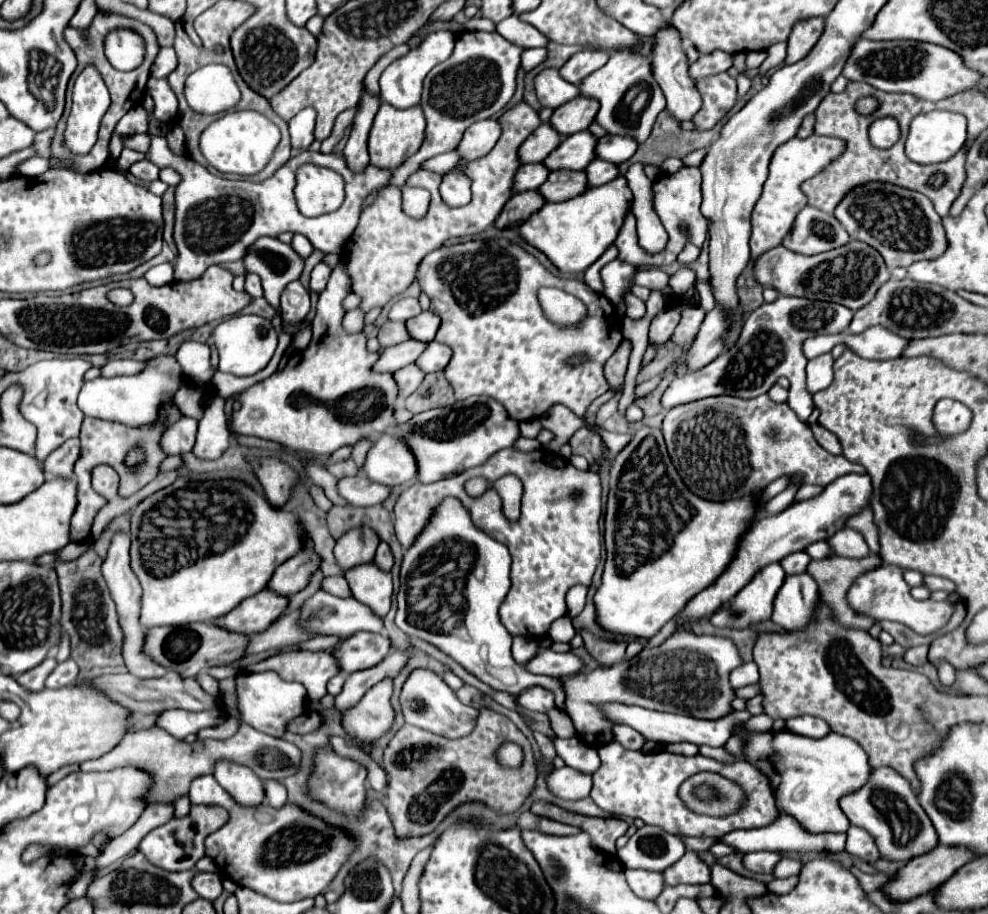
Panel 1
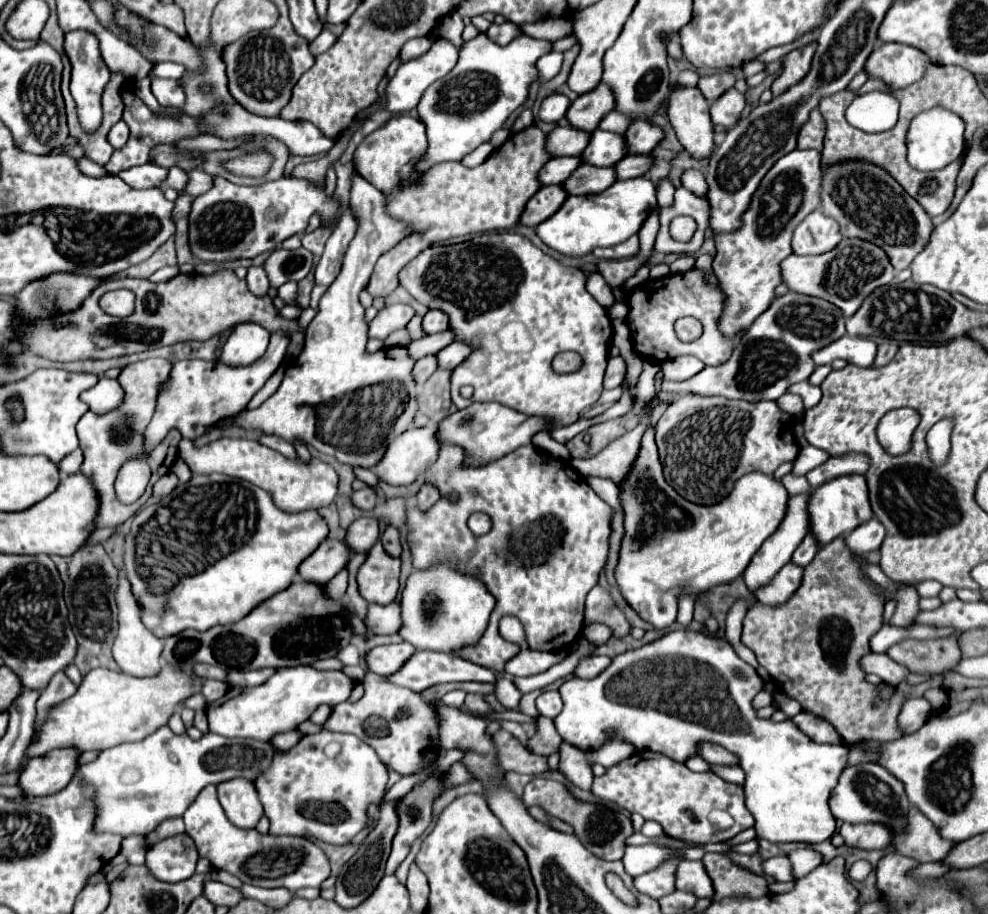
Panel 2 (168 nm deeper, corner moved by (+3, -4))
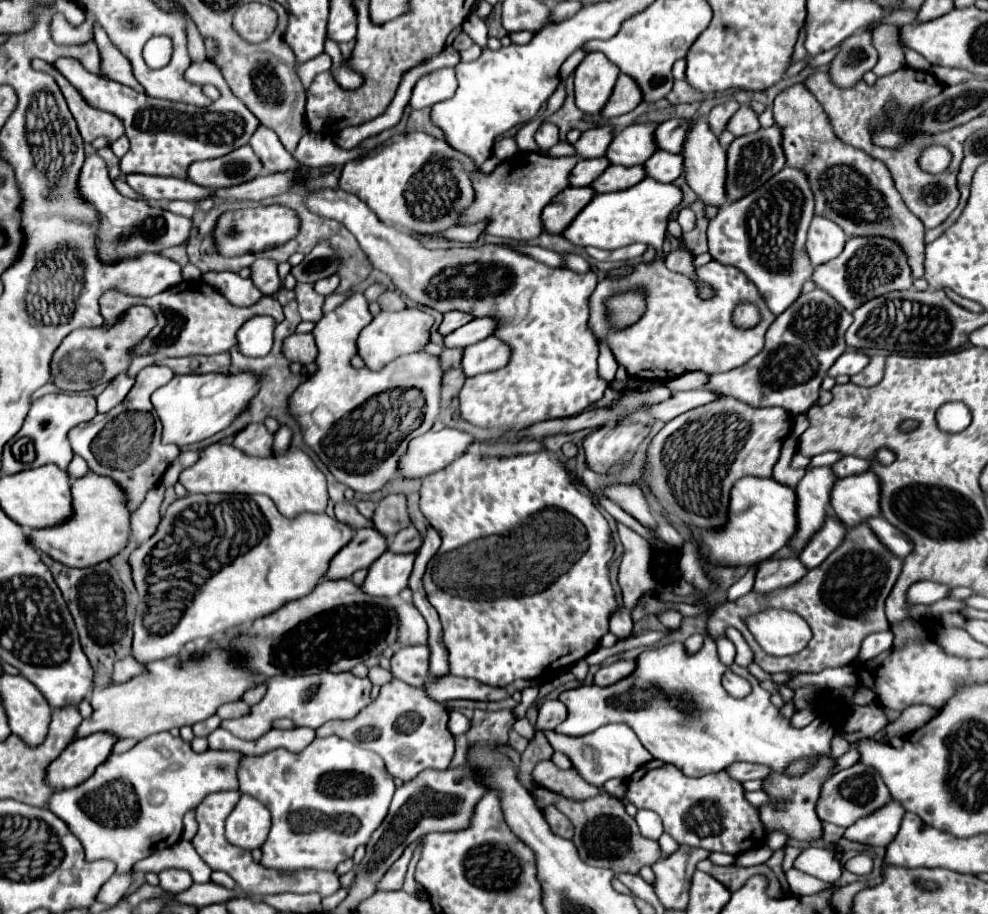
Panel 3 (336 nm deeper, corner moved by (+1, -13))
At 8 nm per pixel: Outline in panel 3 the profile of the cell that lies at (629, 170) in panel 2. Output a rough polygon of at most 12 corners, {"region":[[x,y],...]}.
{"region":[[658,149],[646,163],[648,177],[672,183],[684,175],[682,155]]}

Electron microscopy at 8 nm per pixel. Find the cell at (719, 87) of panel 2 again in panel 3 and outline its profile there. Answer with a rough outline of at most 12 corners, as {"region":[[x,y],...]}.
{"region":[[736,101],[714,107],[708,115],[708,127],[714,135],[726,129],[730,117],[738,111]]}

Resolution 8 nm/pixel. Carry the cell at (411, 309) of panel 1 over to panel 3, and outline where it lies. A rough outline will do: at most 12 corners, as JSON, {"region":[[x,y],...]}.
{"region":[[422,309],[380,311],[358,335],[358,355],[380,371],[430,341]]}

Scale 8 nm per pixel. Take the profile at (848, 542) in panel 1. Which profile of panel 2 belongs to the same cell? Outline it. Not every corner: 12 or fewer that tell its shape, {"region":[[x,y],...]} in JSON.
{"region":[[876,518],[846,536],[846,546],[864,556],[880,548],[884,526]]}

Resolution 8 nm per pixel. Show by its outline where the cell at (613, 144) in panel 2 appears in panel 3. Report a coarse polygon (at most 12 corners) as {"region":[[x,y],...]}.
{"region":[[658,123],[618,131],[606,153],[624,167],[646,163]]}

